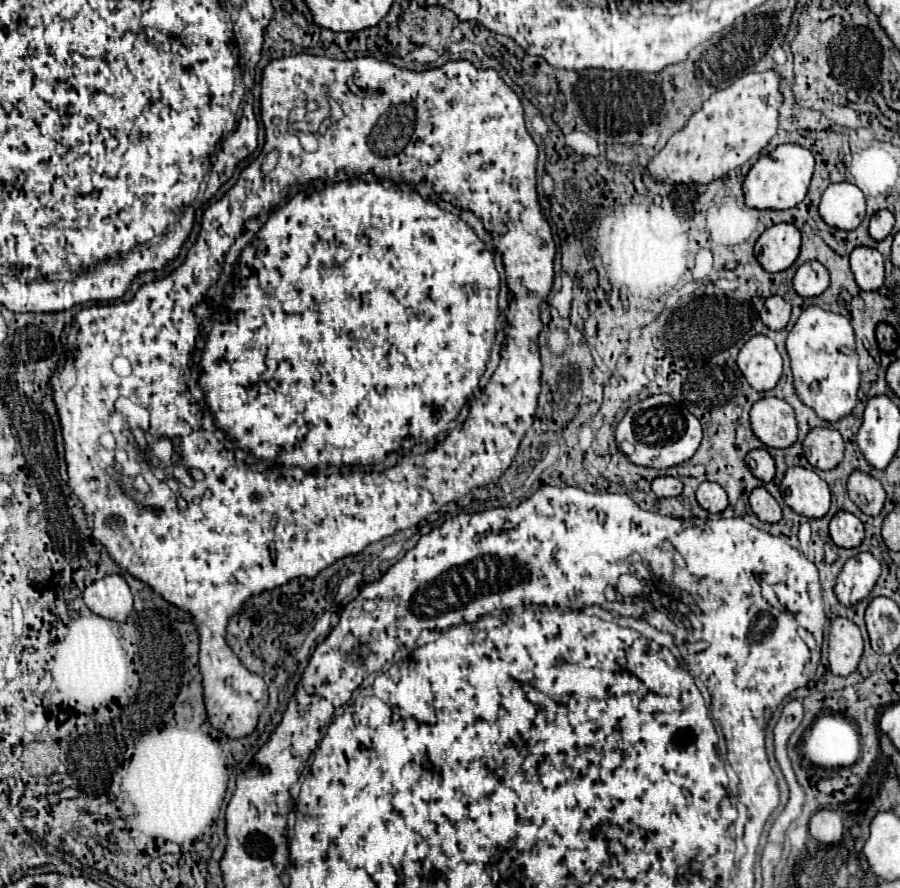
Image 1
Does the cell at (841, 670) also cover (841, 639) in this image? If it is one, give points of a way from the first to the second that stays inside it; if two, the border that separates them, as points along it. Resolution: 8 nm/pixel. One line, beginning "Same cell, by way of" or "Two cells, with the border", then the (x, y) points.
Same cell, by way of (839, 655)

